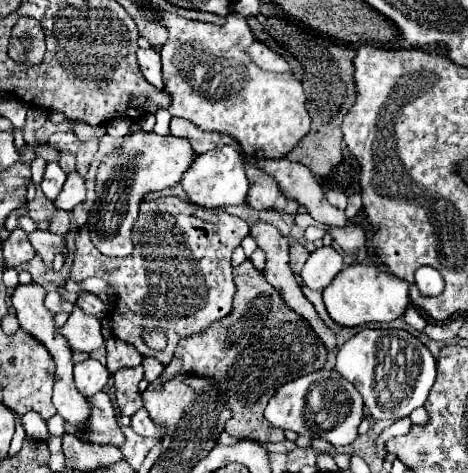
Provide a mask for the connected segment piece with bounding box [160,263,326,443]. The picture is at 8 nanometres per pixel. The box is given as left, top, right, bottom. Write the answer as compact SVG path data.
M242 263L234 267L234 281L236 281L236 295L234 295L232 311L224 319L212 323L208 331L182 339L174 351L172 363L162 371L160 381L166 383L176 375L200 375L200 377L212 379L230 399L232 419L224 427L226 433L240 439L258 439L262 443L286 441L284 431L274 429L270 423L264 421L264 415L262 415L264 407L268 405L276 389L282 387L284 383L300 375L308 375L312 371L322 369L326 363L326 347L320 341L320 337L314 333L312 325L284 303L280 291L266 281L262 271L244 271L244 263Z

